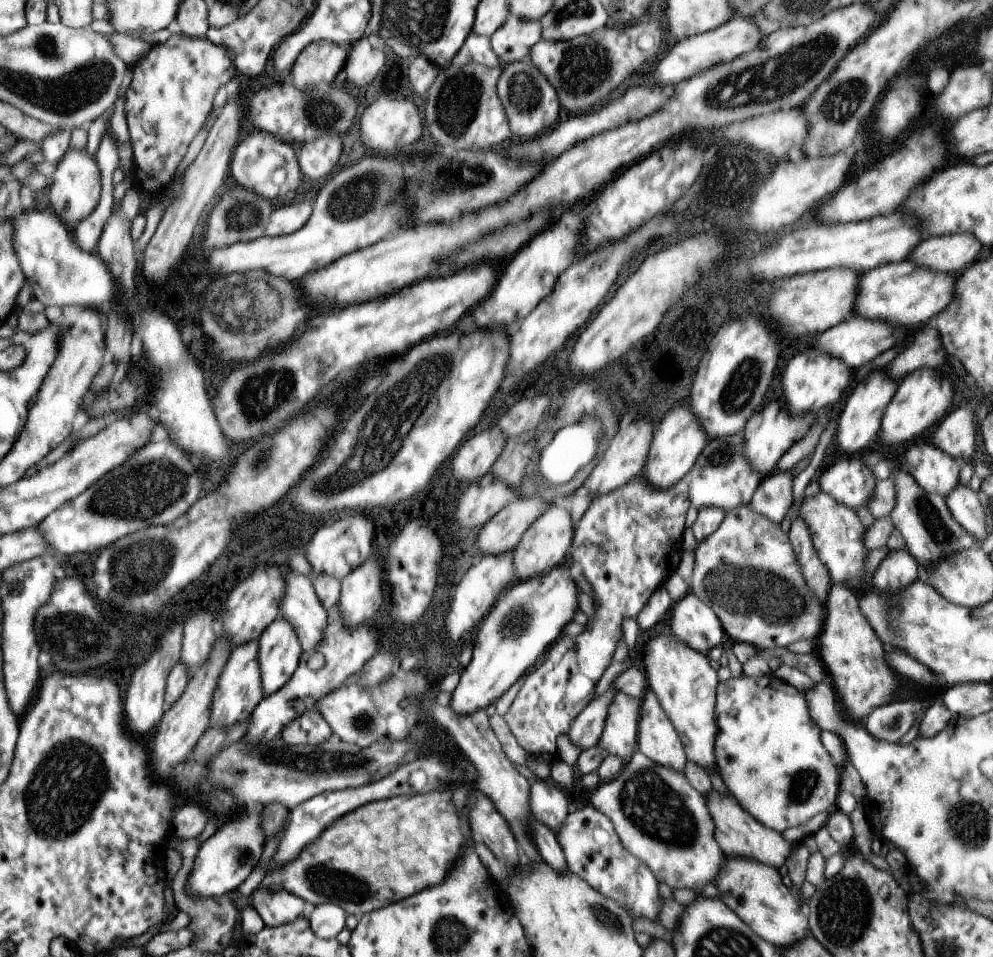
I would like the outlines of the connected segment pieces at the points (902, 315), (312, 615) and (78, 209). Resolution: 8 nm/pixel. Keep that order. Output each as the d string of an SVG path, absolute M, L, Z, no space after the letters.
M907 258L875 267L859 276L853 303L854 314L907 328L931 322L951 302L957 276L959 272L929 271Z
M288 572L285 579L284 595L280 600L278 609L280 612L279 617L283 617L293 627L303 651L312 651L321 642L328 623L327 611L317 598L311 579L296 572Z
M67 150L57 163L52 179L49 180L47 198L52 211L65 225L74 226L95 208L100 197L100 172L96 162L91 160L85 150Z

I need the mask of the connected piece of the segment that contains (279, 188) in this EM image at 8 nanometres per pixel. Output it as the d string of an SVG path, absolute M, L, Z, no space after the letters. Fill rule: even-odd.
M265 131L255 132L235 145L228 171L237 185L253 191L269 202L273 198L283 198L289 190L293 192L303 177L296 159L296 146L283 142Z

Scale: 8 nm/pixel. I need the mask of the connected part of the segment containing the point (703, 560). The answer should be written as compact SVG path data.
M739 505L724 513L722 521L719 523L717 530L712 532L706 539L699 541L694 548L694 563L692 574L689 581L689 591L692 592L699 600L706 605L710 605L711 610L719 619L724 633L734 642L746 642L751 644L757 650L767 650L767 648L783 648L788 644L798 640L814 640L822 630L823 616L825 615L825 604L818 601L812 592L807 588L803 577L801 576L798 564L794 559L791 545L788 541L787 534L781 531L779 525L767 520L764 516L753 512L749 505Z

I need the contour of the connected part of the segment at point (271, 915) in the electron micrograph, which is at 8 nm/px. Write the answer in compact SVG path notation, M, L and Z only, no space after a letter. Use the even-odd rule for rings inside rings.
M258 887L250 893L249 903L264 926L276 927L295 920L300 915L300 907L304 902L298 896L283 889Z

